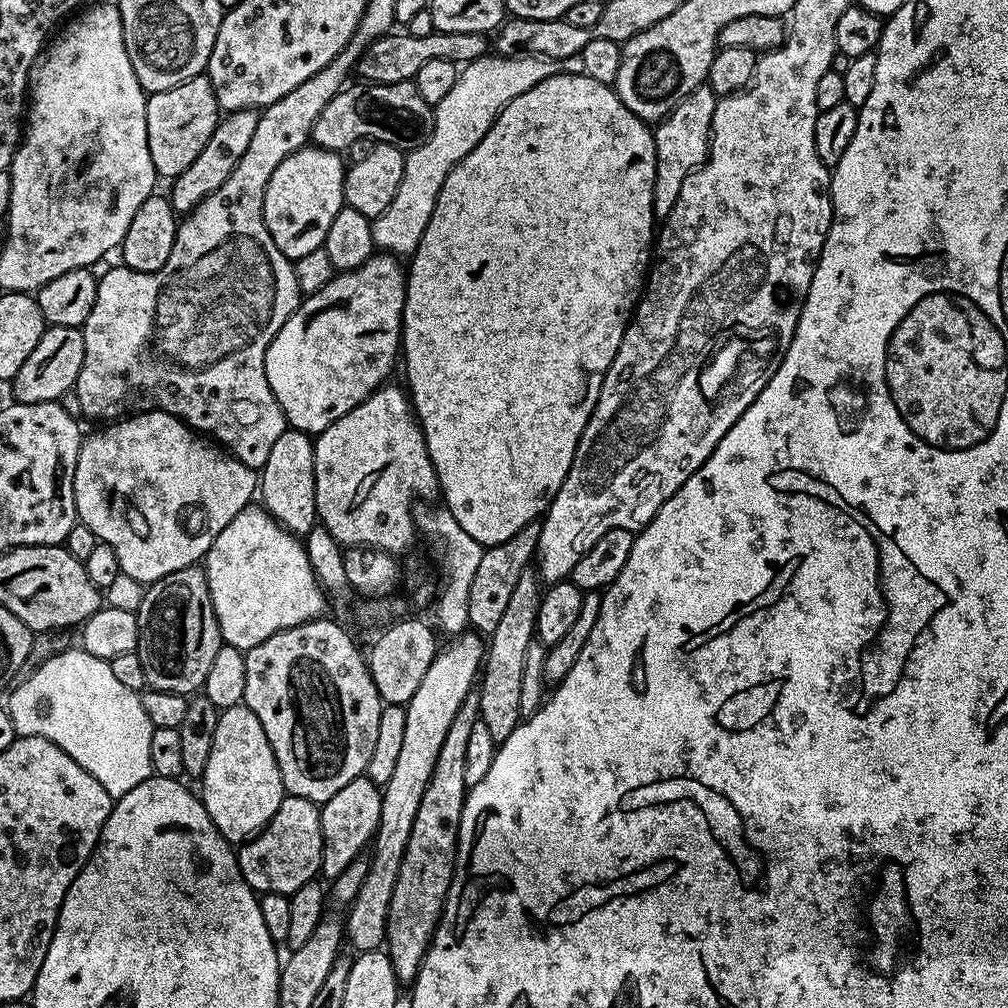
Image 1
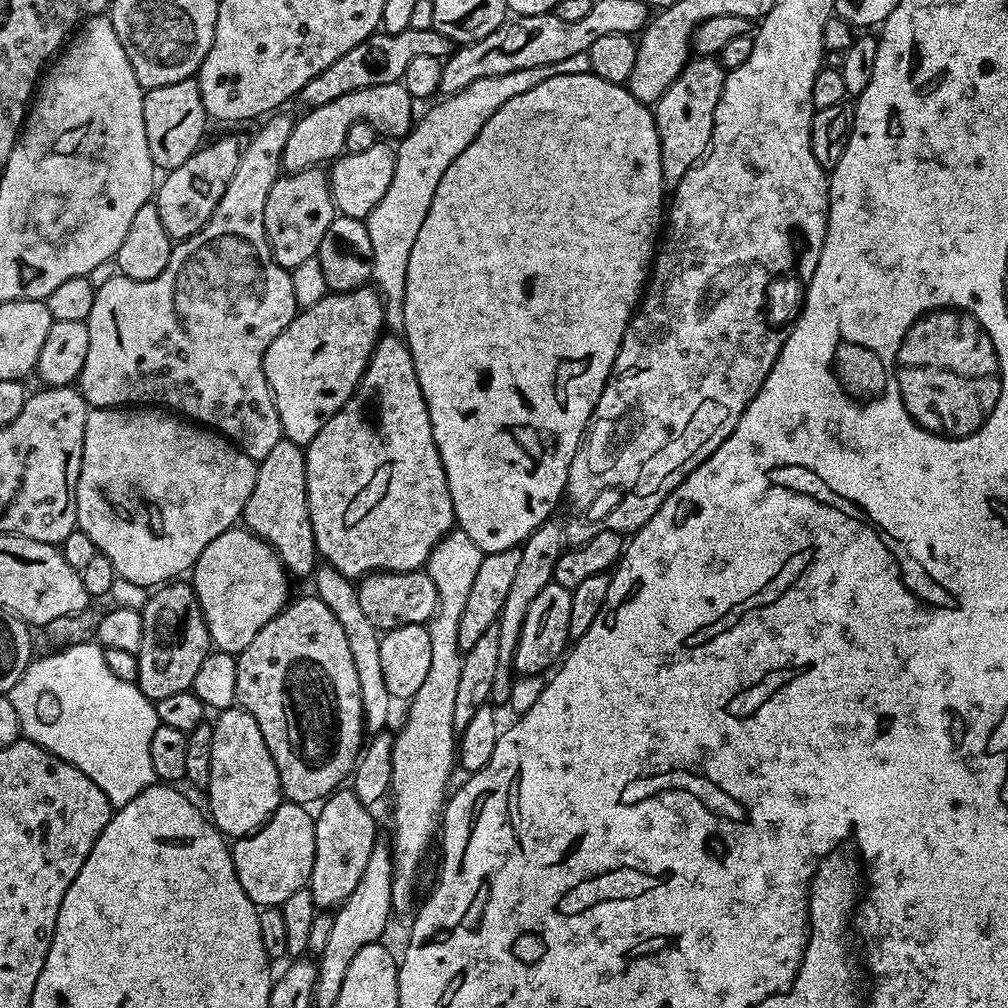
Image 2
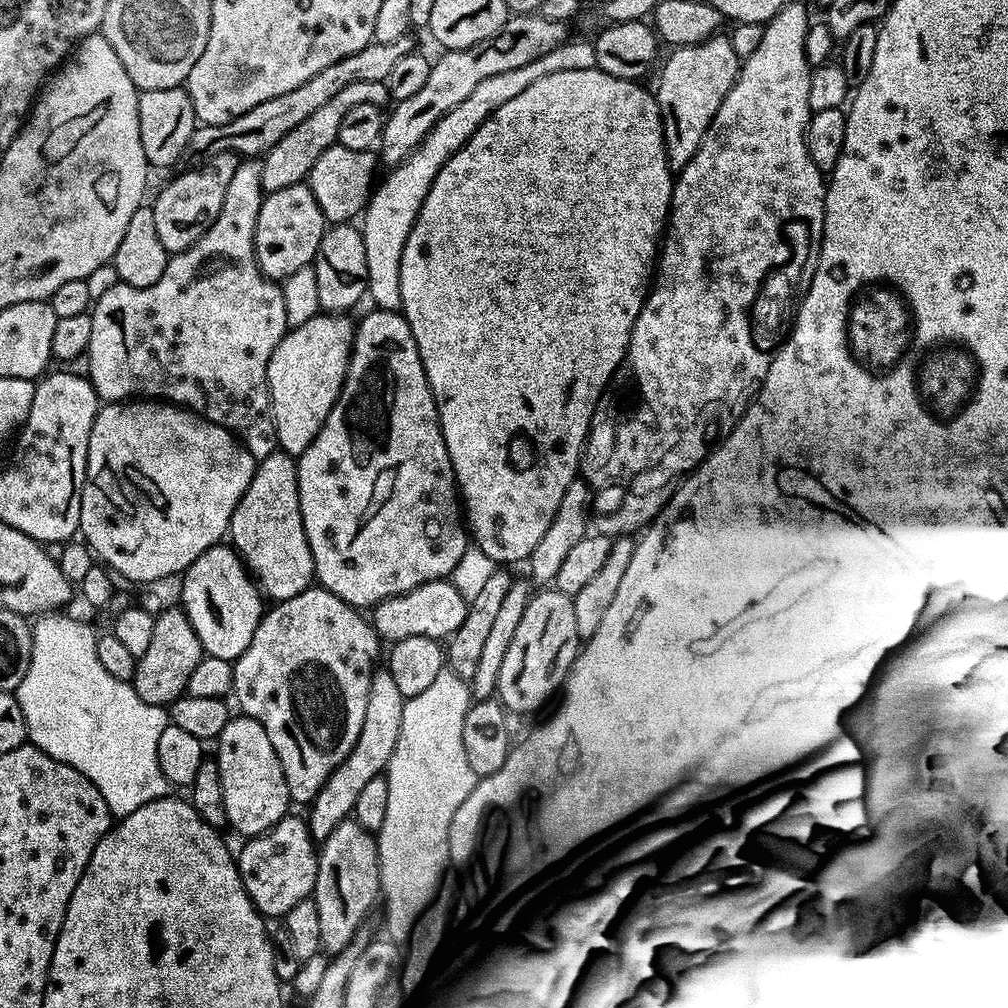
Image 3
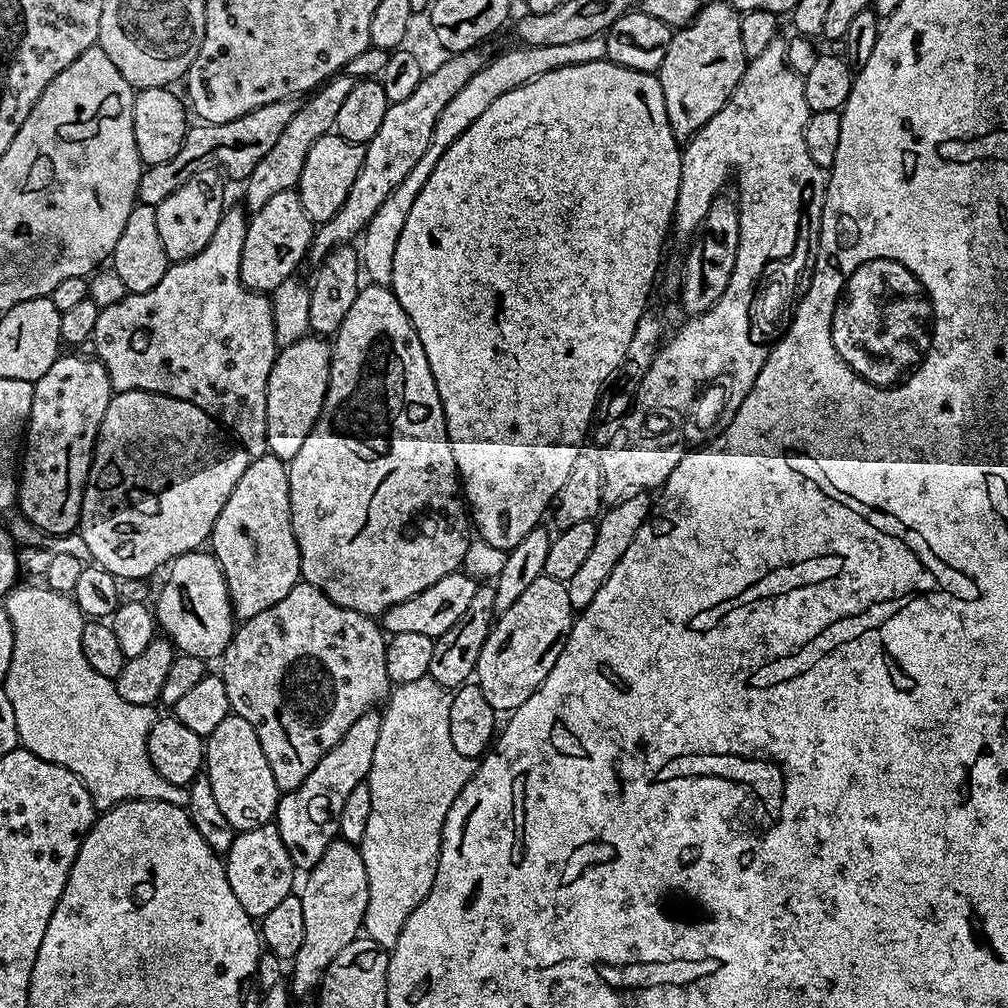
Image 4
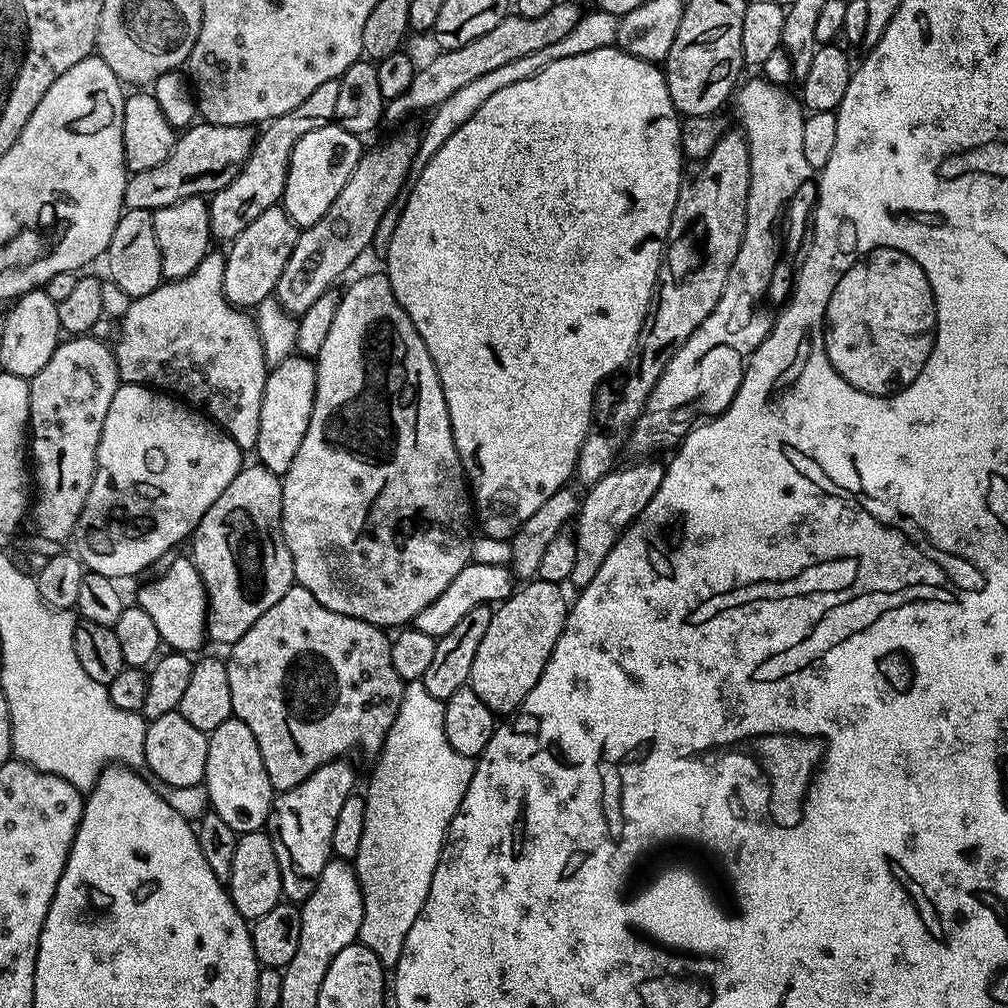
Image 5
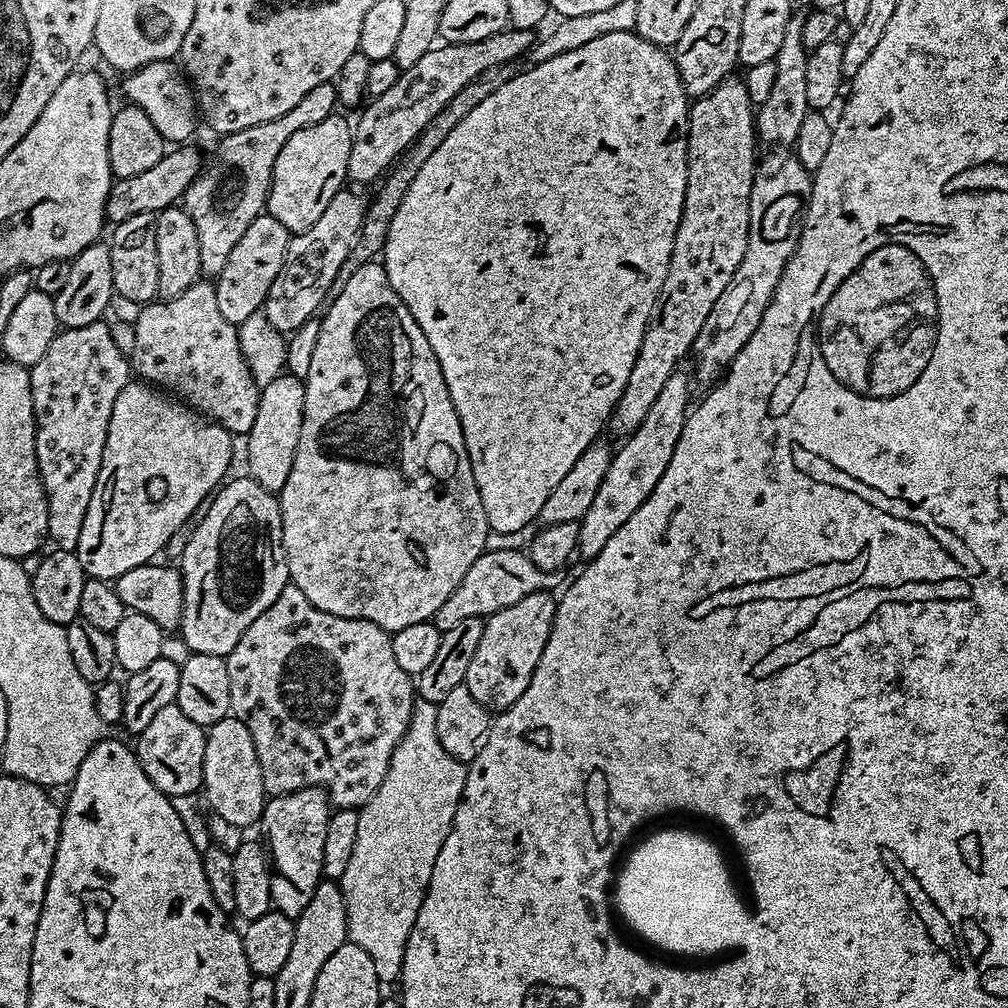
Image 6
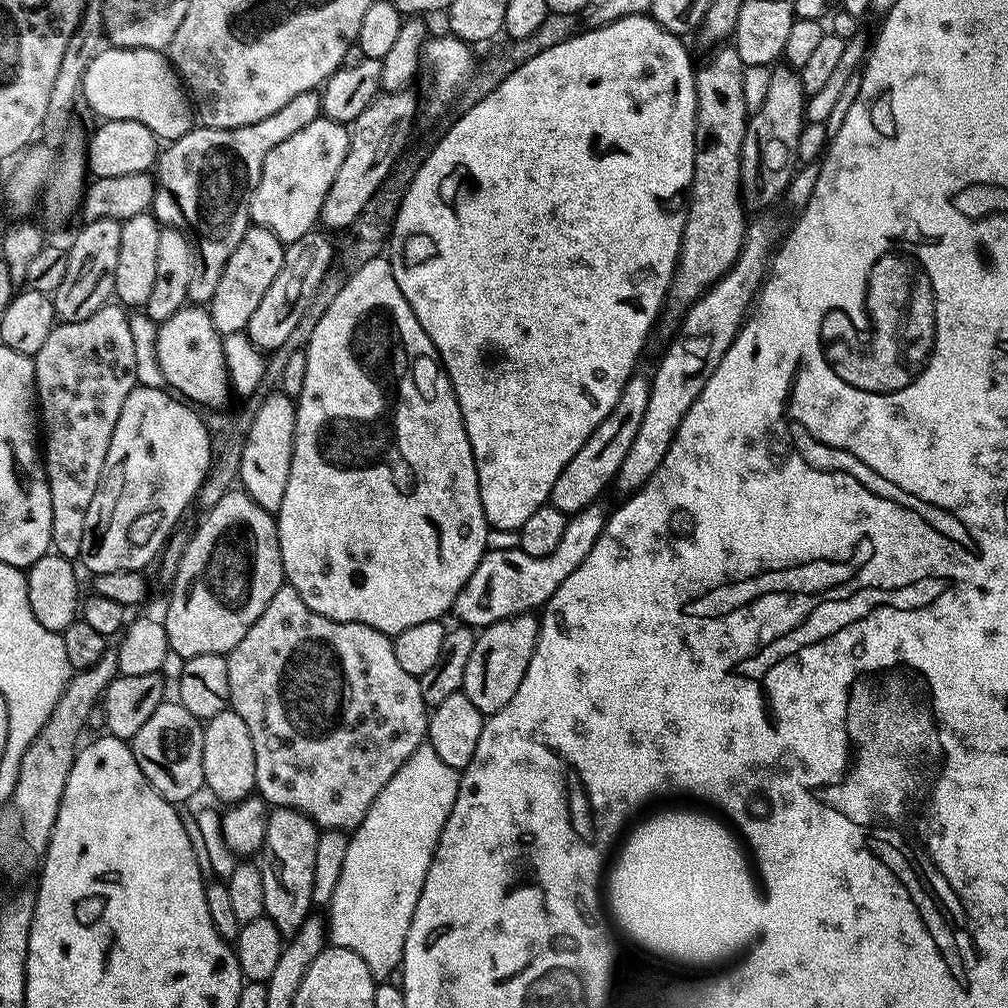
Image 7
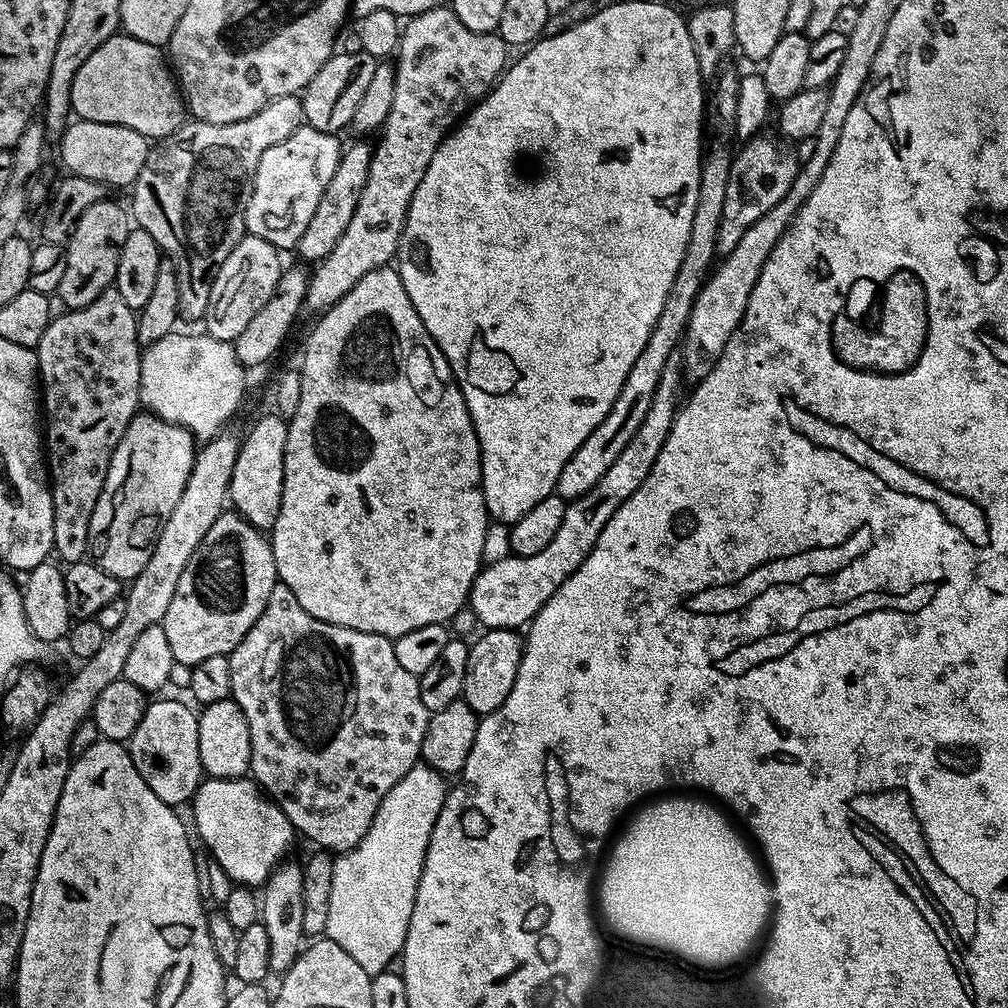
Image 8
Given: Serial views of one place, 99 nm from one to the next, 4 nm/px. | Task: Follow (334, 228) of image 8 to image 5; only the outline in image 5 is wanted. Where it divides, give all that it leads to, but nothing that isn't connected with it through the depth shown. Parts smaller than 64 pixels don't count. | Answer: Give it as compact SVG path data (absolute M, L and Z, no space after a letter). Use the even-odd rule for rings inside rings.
M558 2L547 14L541 14L538 18L522 18L515 14L505 16L502 22L498 22L498 26L494 26L494 30L482 34L482 38L474 38L474 42L466 42L466 46L441 51L441 56L434 57L425 68L424 65L417 67L410 86L406 86L398 98L385 103L383 119L387 123L396 124L415 112L435 110L442 102L446 102L446 98L450 98L450 94L454 94L454 90L462 90L462 86L474 82L474 78L482 78L482 74L495 70L497 66L506 66L506 62L526 58L526 54L534 54L545 46L566 38L566 34L578 26L581 15L582 8L578 5Z

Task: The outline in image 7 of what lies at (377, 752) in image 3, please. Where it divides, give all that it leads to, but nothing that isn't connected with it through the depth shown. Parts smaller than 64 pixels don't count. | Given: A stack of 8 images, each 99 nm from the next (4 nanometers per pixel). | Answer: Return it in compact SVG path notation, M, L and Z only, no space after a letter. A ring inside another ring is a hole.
M273 807L268 812L268 825L264 842L266 852L272 855L272 864L276 872L268 864L259 865L262 874L262 894L266 894L264 915L269 916L278 926L285 938L293 934L308 921L313 911L312 891L314 890L314 850L318 850L318 838L321 829L306 814L295 812L293 808Z

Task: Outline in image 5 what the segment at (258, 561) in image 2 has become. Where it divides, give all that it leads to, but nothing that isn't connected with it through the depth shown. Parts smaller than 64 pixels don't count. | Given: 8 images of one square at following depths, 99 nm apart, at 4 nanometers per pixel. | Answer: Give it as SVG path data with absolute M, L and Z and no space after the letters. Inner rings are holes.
M180 558L165 575L149 579L147 583L137 590L135 603L150 614L154 626L158 626L161 641L173 652L196 654L206 644L208 596L191 559Z

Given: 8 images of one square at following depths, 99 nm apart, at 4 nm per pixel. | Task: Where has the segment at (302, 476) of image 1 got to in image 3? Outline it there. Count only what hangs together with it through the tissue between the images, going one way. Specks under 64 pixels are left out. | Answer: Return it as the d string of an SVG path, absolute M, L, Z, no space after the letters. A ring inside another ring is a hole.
M279 450L259 461L254 478L250 478L250 486L246 486L246 494L242 494L228 527L227 539L231 547L244 561L256 587L272 602L302 594L302 590L313 583L316 574L310 542L306 542L306 530L302 526L296 465L293 457Z

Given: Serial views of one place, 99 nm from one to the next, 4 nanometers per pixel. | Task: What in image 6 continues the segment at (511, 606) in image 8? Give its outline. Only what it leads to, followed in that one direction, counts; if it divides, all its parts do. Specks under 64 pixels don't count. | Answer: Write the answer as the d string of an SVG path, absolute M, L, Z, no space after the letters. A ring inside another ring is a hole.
M485 550L476 559L474 566L466 570L466 578L458 582L458 590L454 590L454 594L450 594L450 598L446 598L446 602L442 602L442 606L436 611L434 617L436 629L443 634L453 626L458 626L458 622L463 622L466 618L492 616L506 606L514 606L514 602L526 598L526 594L555 589L556 579L557 573L538 570L538 566L534 566L534 562L530 562L530 558L523 551Z

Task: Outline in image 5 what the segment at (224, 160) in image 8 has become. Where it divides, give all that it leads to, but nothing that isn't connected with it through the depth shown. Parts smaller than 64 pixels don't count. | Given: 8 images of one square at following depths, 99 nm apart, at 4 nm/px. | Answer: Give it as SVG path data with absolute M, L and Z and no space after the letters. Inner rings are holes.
M339 80L322 82L322 86L313 90L300 105L294 106L294 110L267 121L259 129L256 144L244 165L226 187L211 193L208 200L210 226L217 241L235 240L238 234L242 234L242 230L246 230L246 226L250 226L250 222L254 222L254 218L258 218L258 214L262 214L262 210L277 207L281 203L294 142L298 142L302 134L310 134L310 130L318 130L318 126L326 126L335 121L338 88Z

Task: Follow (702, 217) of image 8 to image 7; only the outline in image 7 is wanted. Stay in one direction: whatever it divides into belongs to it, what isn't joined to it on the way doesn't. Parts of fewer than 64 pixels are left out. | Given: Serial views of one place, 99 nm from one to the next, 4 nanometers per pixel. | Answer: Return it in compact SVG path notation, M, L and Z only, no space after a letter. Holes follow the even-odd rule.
M633 374L626 382L614 410L602 418L602 422L586 438L586 442L566 462L562 474L558 474L558 482L554 482L550 497L551 507L565 514L575 514L586 506L599 501L600 496L615 481L622 462L626 462L626 454L630 454L630 446L634 446L634 437L642 426L642 418L646 418L646 404L650 402L652 381L647 375Z

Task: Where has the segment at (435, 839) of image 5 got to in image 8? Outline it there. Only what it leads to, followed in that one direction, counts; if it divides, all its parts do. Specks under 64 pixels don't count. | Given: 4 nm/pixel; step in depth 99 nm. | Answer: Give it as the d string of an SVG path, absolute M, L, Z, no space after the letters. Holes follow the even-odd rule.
M423 762L415 764L406 778L402 778L402 782L398 782L386 798L382 798L382 806L378 806L378 814L374 814L374 822L370 830L366 830L362 842L334 859L334 883L330 885L330 918L326 918L326 936L338 942L338 946L342 946L342 950L346 950L346 954L350 954L350 958L354 958L354 962L358 962L358 966L362 966L370 977L389 971L393 967L392 959L403 953L430 834L450 791L449 785L444 783L446 780L441 773Z

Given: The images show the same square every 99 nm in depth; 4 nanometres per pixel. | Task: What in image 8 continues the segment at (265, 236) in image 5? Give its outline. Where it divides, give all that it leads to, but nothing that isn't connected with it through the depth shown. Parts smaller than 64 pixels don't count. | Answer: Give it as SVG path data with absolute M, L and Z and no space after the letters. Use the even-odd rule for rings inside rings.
M244 235L230 250L230 258L222 262L216 270L216 277L210 290L210 306L205 314L202 324L206 326L207 335L219 340L236 341L238 334L246 330L250 318L266 306L266 302L274 293L280 281L282 263L280 264L281 253L266 238Z

